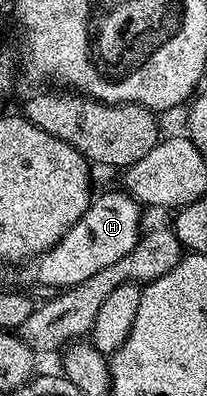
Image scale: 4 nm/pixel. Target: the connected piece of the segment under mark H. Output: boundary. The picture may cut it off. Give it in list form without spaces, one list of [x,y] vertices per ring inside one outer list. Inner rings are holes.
[[[112,190],[109,194],[97,193],[78,220],[78,224],[70,227],[60,237],[58,244],[51,246],[45,254],[27,259],[19,267],[21,280],[37,282],[40,286],[67,288],[74,284],[82,284],[82,280],[94,276],[94,272],[122,260],[122,256],[126,256],[126,252],[134,248],[141,236],[142,207],[131,194],[117,190]]]

